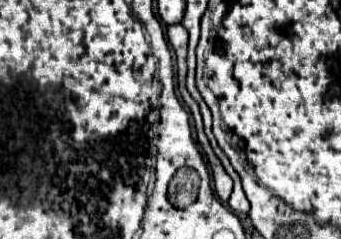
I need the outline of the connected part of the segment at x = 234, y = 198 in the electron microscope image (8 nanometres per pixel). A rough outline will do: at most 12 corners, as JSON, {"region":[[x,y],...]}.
{"region":[[226,168],[234,180],[234,190],[228,200],[234,212],[248,212],[250,204],[240,186],[234,168]]}

